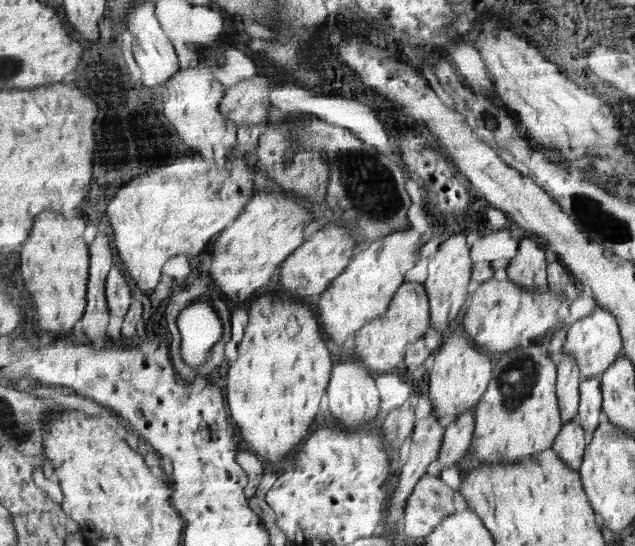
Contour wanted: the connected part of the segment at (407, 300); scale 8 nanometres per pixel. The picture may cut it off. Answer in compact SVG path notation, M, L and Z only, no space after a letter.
M405 281L391 301L390 309L382 317L376 318L373 322L366 324L356 333L356 338L347 347L355 356L370 370L375 376L395 370L401 362L406 360L407 351L411 345L417 344L427 334L427 330L432 328L430 298L424 283Z

